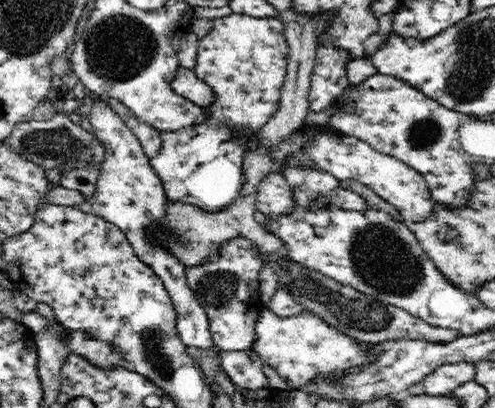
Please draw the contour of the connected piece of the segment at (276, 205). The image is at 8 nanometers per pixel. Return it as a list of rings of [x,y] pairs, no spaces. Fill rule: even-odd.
[[[277,171],[267,172],[259,180],[255,200],[256,209],[266,216],[285,214],[291,210],[294,202],[286,180]]]

